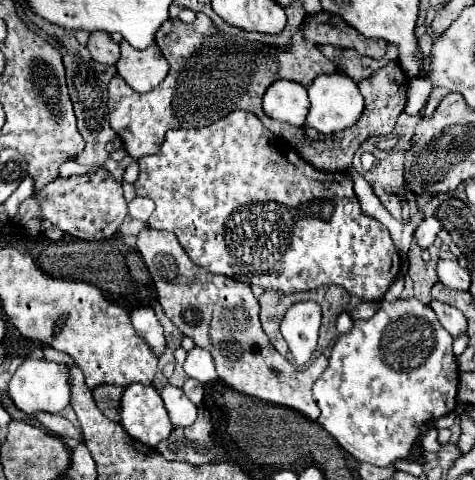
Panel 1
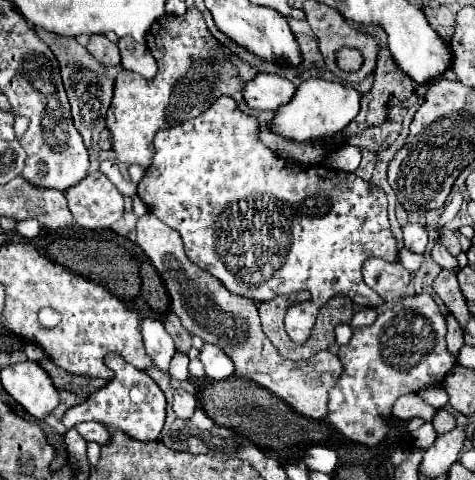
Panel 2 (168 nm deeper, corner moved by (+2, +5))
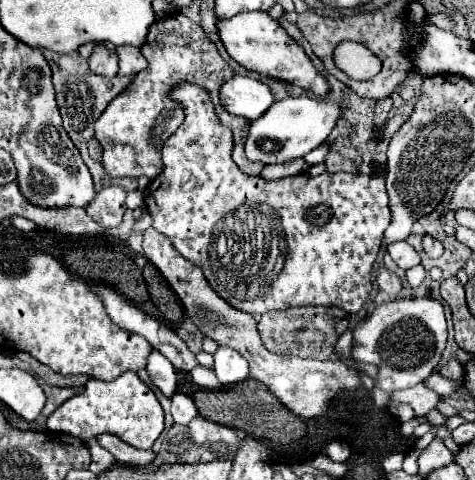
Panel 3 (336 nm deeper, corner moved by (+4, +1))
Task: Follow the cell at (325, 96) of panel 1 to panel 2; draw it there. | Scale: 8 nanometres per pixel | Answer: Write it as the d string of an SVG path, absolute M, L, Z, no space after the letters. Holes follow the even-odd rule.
M310 78L296 88L294 98L290 102L282 104L274 112L274 118L270 120L270 130L286 140L296 142L320 140L342 132L354 120L358 110L360 110L360 94L352 86L326 82L322 78Z

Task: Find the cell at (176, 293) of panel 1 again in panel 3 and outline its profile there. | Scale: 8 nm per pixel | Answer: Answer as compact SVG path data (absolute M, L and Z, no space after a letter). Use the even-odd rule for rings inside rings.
M154 228L144 230L144 256L162 272L162 276L168 280L172 290L178 294L184 314L196 324L196 328L218 342L218 346L228 346L236 352L240 352L250 366L250 378L262 382L268 386L268 390L296 416L300 418L318 418L324 416L330 410L330 402L340 394L348 390L356 390L360 386L360 378L354 370L350 370L342 360L304 360L294 356L278 356L264 348L260 334L256 330L254 316L248 316L246 312L240 312L232 308L226 300L222 300L204 280L204 274L198 266L188 262L180 252L172 248L172 242L156 232Z

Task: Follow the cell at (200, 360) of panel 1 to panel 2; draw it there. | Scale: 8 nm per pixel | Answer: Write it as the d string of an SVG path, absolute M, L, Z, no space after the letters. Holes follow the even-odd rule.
M204 344L200 350L200 362L206 368L206 376L212 380L226 380L234 374L234 362L218 346Z

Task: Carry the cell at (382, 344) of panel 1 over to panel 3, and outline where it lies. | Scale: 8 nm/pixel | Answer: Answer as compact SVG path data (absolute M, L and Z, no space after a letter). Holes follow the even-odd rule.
M396 298L380 304L368 322L354 328L352 358L362 364L376 364L376 386L384 392L396 392L424 382L434 374L440 364L446 344L446 318L444 306L432 298Z

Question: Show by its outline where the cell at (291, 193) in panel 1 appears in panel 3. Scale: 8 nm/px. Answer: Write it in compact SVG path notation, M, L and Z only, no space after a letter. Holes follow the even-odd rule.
M180 84L174 88L172 96L180 100L186 108L186 118L184 124L164 142L162 148L162 172L148 184L144 190L144 204L148 214L154 220L154 228L162 232L164 236L170 238L174 248L192 264L200 264L206 280L210 286L236 310L248 312L252 316L262 316L270 310L286 310L292 306L338 306L344 308L350 314L356 314L360 306L368 300L372 292L372 264L376 262L380 240L384 238L384 230L390 224L390 212L388 212L388 194L384 188L384 176L364 176L364 174L330 174L324 172L320 176L308 176L308 174L298 174L298 176L286 176L280 180L264 180L260 176L248 176L244 174L232 160L232 150L234 150L234 136L232 130L226 128L214 110L214 104L204 88L192 86L192 84Z

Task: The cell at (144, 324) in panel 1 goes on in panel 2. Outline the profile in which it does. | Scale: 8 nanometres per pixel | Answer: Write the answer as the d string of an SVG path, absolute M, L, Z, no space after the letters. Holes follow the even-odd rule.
M152 318L142 320L142 336L144 336L146 352L152 358L154 366L162 372L168 372L176 346L174 346L174 340L170 338L170 334L166 332L164 324L160 320L152 320Z

